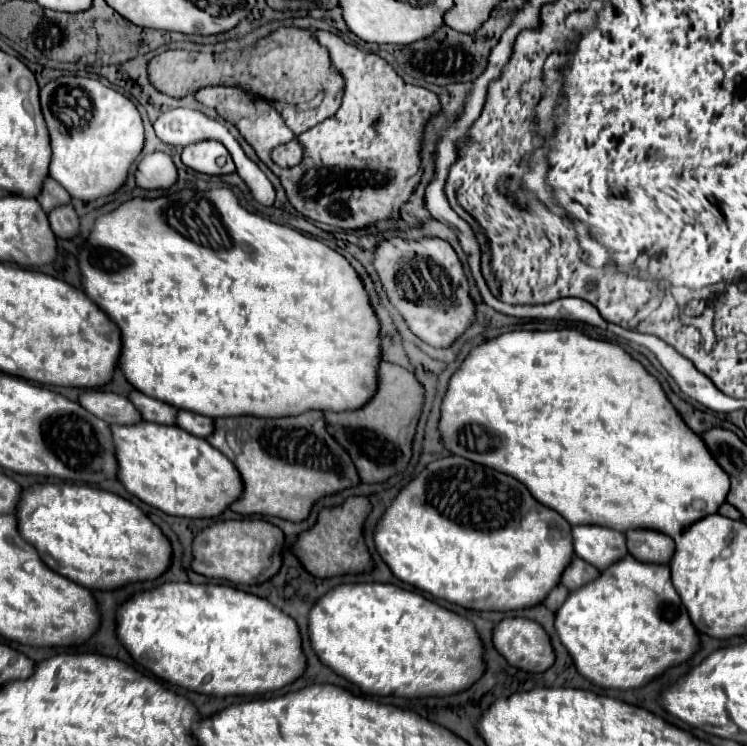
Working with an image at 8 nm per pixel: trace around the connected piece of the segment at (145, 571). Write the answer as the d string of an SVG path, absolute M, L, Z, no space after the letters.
M77 483L33 485L31 489L23 489L21 493L21 501L17 505L17 519L21 535L25 537L25 541L35 545L41 559L53 571L61 573L63 577L69 577L71 581L87 589L115 591L129 583L153 581L171 567L173 551L163 531L137 505L109 491Z

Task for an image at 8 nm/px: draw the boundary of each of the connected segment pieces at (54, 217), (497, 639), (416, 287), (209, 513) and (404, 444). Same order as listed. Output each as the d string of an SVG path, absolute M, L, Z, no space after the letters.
M63 205L63 207L53 209L49 213L49 223L51 223L53 233L61 239L73 239L79 235L79 217L73 205Z
M503 619L493 631L495 649L517 669L543 673L555 663L555 651L547 631L529 619Z
M393 237L379 243L373 265L383 281L389 301L405 317L409 329L425 343L433 347L451 347L473 325L477 309L469 295L469 281L463 263L447 241Z
M147 421L139 425L113 425L111 429L117 449L119 481L143 503L177 517L209 519L219 517L233 499L241 497L243 487L237 467L213 449L207 439L189 435L175 425Z
M381 363L381 385L377 395L357 411L325 413L329 433L351 453L365 483L383 483L401 473L411 461L411 441L421 417L425 391L419 379L393 363Z

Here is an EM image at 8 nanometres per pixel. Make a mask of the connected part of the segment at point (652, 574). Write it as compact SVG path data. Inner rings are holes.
M631 555L601 571L599 579L571 591L567 601L555 613L555 629L561 643L569 649L577 671L591 683L605 689L639 689L663 675L667 669L689 661L699 651L697 631L687 609L681 607L681 599L671 583L669 567L641 563Z

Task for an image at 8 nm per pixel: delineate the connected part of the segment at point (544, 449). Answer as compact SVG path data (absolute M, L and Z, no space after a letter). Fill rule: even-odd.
M561 329L561 331L511 331L497 339L487 341L481 347L475 347L471 355L463 361L461 369L451 377L449 389L443 399L441 407L441 421L439 429L443 433L443 441L453 455L465 457L469 461L493 467L505 475L513 475L533 493L539 503L561 513L571 525L593 523L601 527L613 527L615 531L629 531L629 527L653 527L655 531L665 531L665 535L673 537L681 527L689 527L689 523L703 519L705 515L713 515L719 507L727 501L729 493L729 475L721 471L715 463L713 455L705 447L701 435L691 431L679 411L667 399L661 383L639 363L635 361L625 349L619 345L589 339L575 329Z

